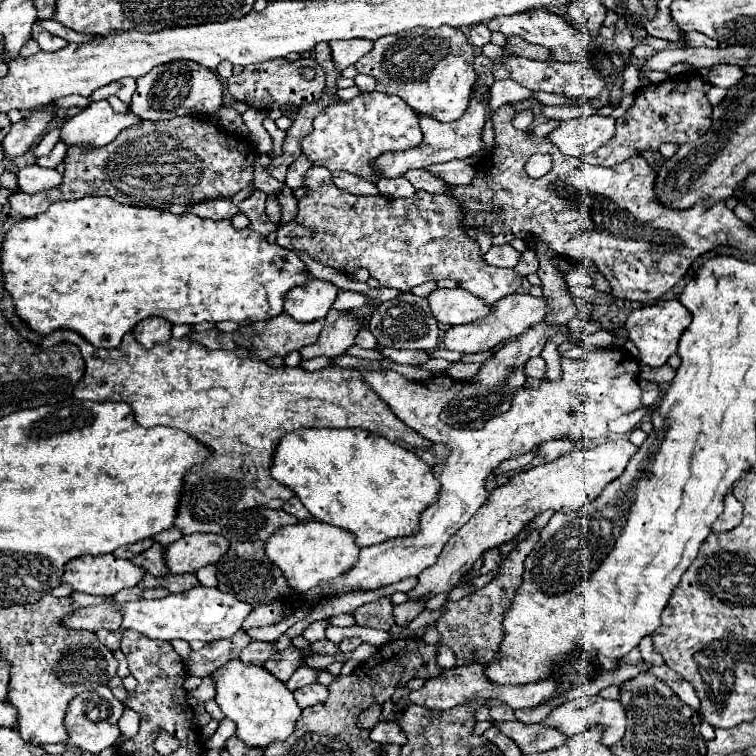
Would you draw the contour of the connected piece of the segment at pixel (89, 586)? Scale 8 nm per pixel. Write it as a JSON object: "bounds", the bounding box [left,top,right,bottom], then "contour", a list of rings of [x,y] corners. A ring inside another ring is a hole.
{"bounds":[62,554,144,596],"contour":[[[114,554],[86,556],[70,560],[64,568],[62,582],[72,584],[76,592],[112,596],[122,588],[132,588],[144,578],[144,568]]]}

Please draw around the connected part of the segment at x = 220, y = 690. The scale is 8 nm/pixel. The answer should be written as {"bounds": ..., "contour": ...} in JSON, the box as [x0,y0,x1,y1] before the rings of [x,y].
{"bounds":[212,660,302,748],"contour":[[[232,660],[216,668],[216,672],[212,672],[212,680],[216,688],[216,704],[226,718],[236,722],[236,736],[248,746],[266,748],[270,742],[286,740],[294,732],[294,724],[300,718],[302,710],[286,684],[262,666]]]}

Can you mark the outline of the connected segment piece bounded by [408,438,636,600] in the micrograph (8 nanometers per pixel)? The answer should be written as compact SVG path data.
M620 438L620 440L610 440L594 448L564 454L554 462L544 462L528 470L514 472L508 484L494 488L488 500L482 504L482 508L472 516L472 520L466 522L448 540L436 564L426 568L418 576L418 584L408 592L408 596L412 600L428 600L440 592L452 590L460 582L460 578L472 568L472 564L480 558L484 550L512 540L522 530L522 526L528 520L536 518L540 512L544 510L572 512L592 502L596 496L600 496L606 484L610 484L624 472L632 454L636 454L636 446L628 438Z

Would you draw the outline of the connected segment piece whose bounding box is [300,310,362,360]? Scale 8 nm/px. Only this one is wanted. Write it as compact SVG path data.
M330 310L326 316L326 326L318 342L300 350L302 360L310 360L318 356L334 358L334 356L344 354L354 344L354 338L360 328L362 328L362 318L356 318L350 312Z

